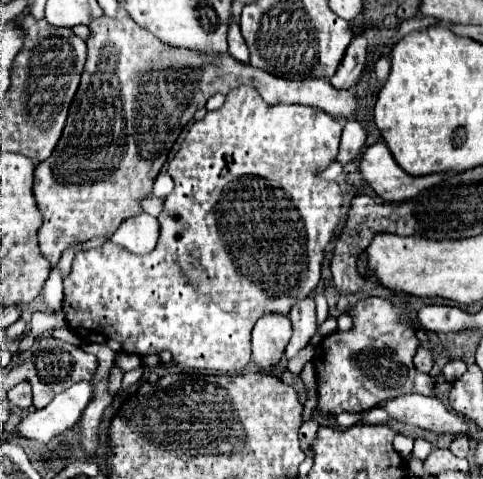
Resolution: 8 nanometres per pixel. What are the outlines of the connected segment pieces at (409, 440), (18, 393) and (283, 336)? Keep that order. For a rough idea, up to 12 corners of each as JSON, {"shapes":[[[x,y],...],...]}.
{"shapes":[[[415,435],[395,437],[393,447],[403,459],[407,459]],[[27,381],[9,391],[9,401],[17,407],[31,405],[31,387]],[[263,315],[251,359],[271,371],[291,337],[287,315]]]}

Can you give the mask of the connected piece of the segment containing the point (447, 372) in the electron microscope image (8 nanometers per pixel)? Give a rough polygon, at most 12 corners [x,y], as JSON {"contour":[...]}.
{"contour":[[449,361],[441,369],[449,383],[465,373],[463,361]]}

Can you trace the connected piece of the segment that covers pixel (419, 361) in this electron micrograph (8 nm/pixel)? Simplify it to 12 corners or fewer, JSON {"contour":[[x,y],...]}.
{"contour":[[419,347],[413,363],[417,371],[429,373],[433,355]]}

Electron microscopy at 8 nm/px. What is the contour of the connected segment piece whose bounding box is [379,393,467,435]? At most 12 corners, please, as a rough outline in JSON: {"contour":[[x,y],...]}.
{"contour":[[437,397],[379,403],[395,421],[435,433],[467,433]]}

